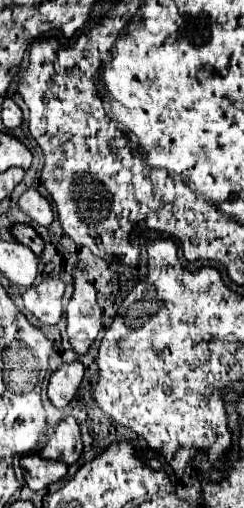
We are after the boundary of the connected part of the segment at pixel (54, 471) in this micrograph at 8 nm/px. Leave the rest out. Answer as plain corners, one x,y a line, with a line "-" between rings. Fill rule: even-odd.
29,455
25,459
25,483
31,491
43,491
51,483
57,483
65,477
67,465
57,461
45,461
39,455

